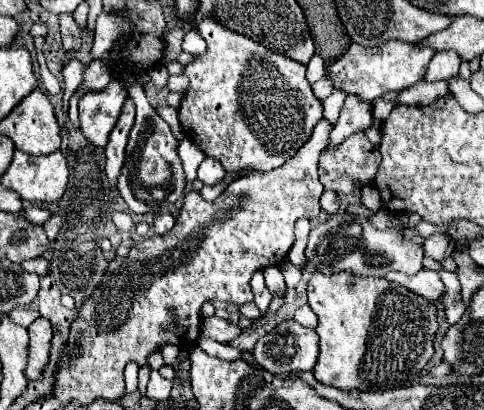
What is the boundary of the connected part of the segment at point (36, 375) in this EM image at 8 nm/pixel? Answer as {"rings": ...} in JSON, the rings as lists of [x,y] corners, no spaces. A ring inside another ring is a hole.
{"rings":[[[38,318],[28,326],[28,364],[26,364],[26,376],[30,380],[40,380],[42,370],[48,362],[50,354],[50,340],[52,340],[52,326],[46,318]]]}

